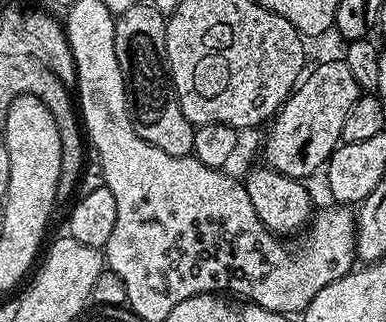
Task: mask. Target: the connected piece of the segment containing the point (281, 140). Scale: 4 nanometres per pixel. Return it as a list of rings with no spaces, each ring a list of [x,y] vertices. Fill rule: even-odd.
[[[344,58],[329,59],[326,63],[319,64],[313,72],[311,71],[293,88],[292,95],[285,100],[281,110],[272,120],[268,128],[269,136],[265,139],[265,159],[263,159],[264,166],[271,168],[272,171],[278,171],[287,177],[302,181],[308,180],[308,175],[315,174],[317,170],[318,174],[328,164],[333,152],[341,143],[343,120],[347,118],[351,105],[355,105],[357,98],[363,94],[361,86],[351,74],[351,69],[347,69]]]

